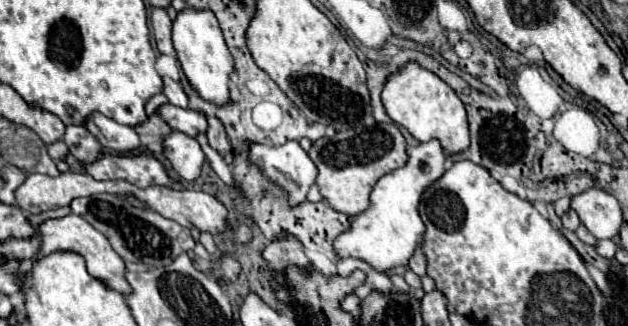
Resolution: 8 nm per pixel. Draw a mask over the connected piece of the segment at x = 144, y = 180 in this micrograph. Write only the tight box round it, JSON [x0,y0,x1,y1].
[86,151,182,189]

